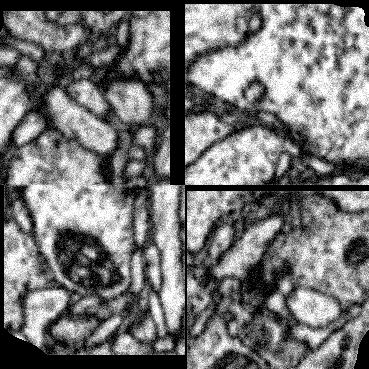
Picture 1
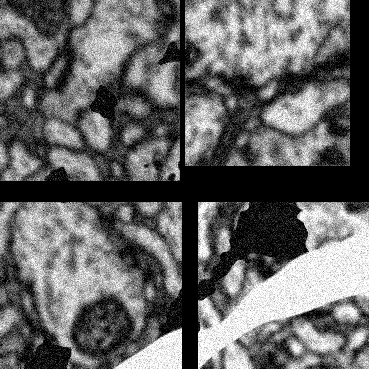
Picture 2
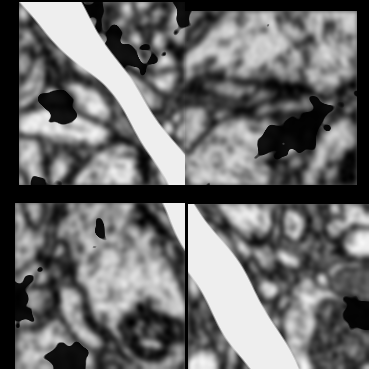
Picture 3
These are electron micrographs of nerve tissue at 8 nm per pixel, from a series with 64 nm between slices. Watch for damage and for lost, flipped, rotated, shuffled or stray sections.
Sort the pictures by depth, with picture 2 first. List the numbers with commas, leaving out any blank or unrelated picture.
2, 1, 3

